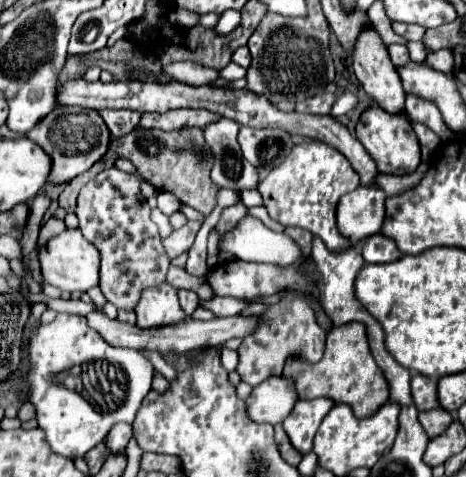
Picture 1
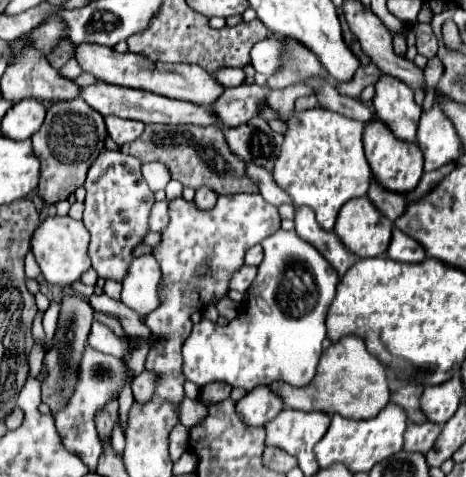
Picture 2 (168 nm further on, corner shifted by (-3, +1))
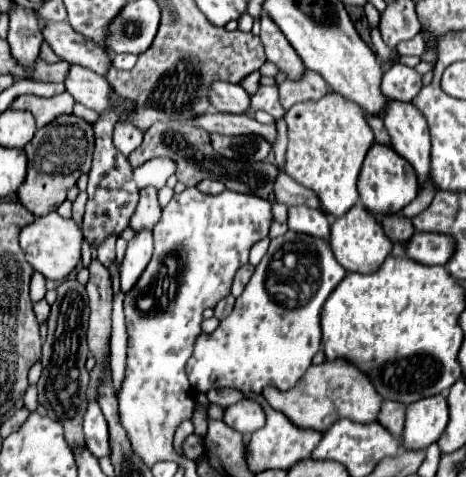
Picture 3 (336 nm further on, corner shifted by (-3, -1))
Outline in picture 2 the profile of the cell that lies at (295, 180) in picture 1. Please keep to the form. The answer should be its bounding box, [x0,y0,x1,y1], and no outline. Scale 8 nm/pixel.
[272,107,372,231]

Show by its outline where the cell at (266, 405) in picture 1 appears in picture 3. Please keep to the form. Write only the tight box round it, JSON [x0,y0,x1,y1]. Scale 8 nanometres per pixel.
[222,399,266,435]

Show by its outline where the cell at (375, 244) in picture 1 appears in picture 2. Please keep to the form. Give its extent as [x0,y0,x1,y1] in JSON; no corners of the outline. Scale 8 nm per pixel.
[386,229,426,263]

